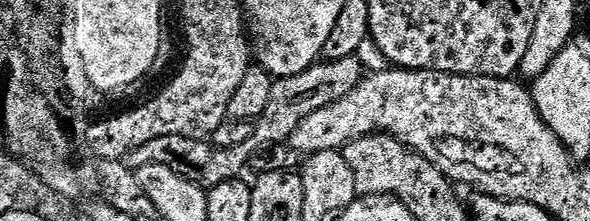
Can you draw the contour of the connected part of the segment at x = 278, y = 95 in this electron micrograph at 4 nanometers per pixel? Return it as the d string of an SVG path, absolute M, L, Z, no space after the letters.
M356 54L337 60L324 58L298 74L279 77L270 90L270 102L266 102L266 110L255 121L252 136L246 138L246 142L238 142L238 146L220 148L206 138L196 139L186 134L162 134L161 137L153 138L150 142L133 148L122 160L132 169L151 164L170 166L178 174L193 180L196 184L204 185L209 190L227 180L237 179L241 175L240 171L248 164L248 155L258 150L258 146L275 140L287 141L298 126L298 122L306 118L306 114L312 114L322 106L330 106L330 102L347 101L347 96L366 80L364 64L359 58L360 56Z

